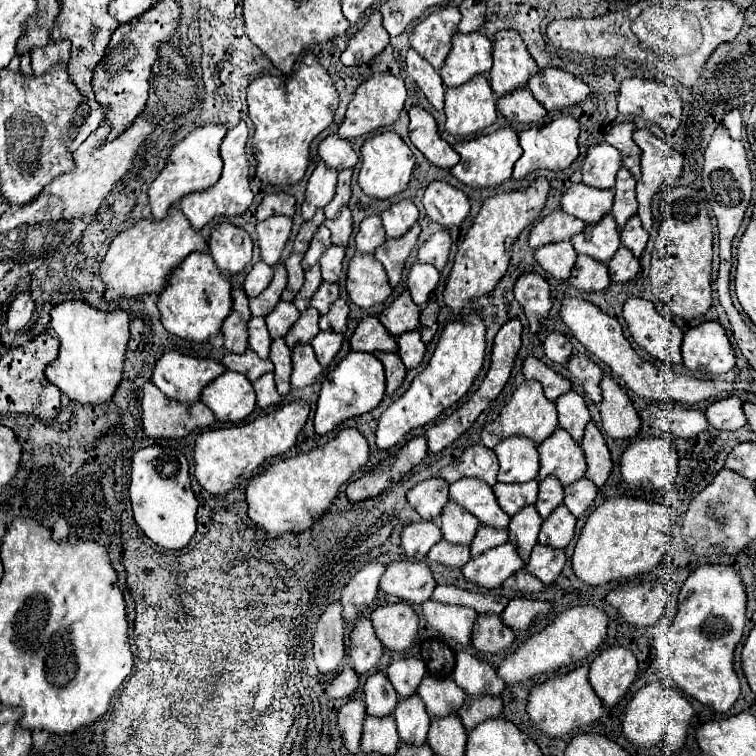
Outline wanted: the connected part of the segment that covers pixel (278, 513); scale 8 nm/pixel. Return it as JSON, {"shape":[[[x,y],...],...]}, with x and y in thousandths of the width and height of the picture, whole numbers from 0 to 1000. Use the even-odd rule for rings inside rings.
{"shape":[[[470,566],[451,569],[440,582],[425,593],[414,593],[406,601],[393,601],[380,608],[369,608],[348,627],[337,630],[327,643],[327,680],[335,693],[351,706],[351,714],[366,712],[374,704],[403,704],[425,685],[425,680],[440,667],[448,646],[475,627],[488,611],[488,590],[480,574]]]}

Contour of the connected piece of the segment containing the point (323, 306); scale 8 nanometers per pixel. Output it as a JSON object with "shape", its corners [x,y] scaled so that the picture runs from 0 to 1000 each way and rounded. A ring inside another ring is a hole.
{"shape":[[[427,373],[427,376],[422,378],[422,384],[417,386],[417,392],[414,392],[414,397],[411,397],[411,405],[419,407],[422,415],[427,418],[427,415],[435,413],[438,402],[440,402],[446,394],[448,394],[448,378],[446,378],[446,376],[433,376],[433,373]]]}

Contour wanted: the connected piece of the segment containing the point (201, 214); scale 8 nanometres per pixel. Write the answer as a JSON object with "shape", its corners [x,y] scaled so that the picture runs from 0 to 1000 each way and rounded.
{"shape":[[[316,161],[311,169],[306,169],[292,188],[292,209],[295,209],[298,220],[295,220],[295,230],[292,230],[290,241],[279,251],[253,257],[253,259],[247,259],[247,265],[237,267],[239,280],[247,286],[247,291],[253,294],[253,299],[258,304],[266,304],[287,286],[321,286],[329,278],[329,272],[335,270],[335,254],[329,249],[329,209],[324,201],[327,180],[329,180],[329,172],[327,172],[324,161]]]}

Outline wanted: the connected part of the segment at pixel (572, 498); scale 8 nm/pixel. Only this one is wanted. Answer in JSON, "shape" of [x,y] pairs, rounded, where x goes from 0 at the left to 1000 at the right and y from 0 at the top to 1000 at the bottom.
{"shape":[[[769,632],[763,640],[755,640],[755,646],[747,646],[745,667],[761,685],[769,685],[771,677],[784,667],[787,656],[790,656],[787,640],[782,640],[782,635],[776,632]]]}

